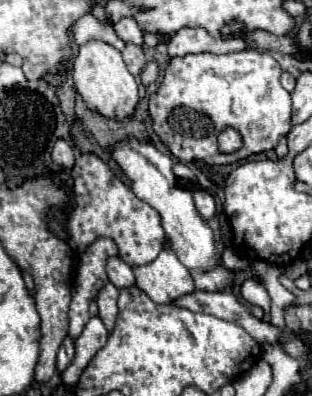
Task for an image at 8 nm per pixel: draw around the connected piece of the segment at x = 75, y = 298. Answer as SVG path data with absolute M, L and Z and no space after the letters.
M100 237L96 239L80 257L76 283L72 289L72 303L70 303L70 337L78 337L82 333L86 321L90 319L88 305L96 299L98 291L108 283L106 275L106 261L116 257L118 249L114 241Z

